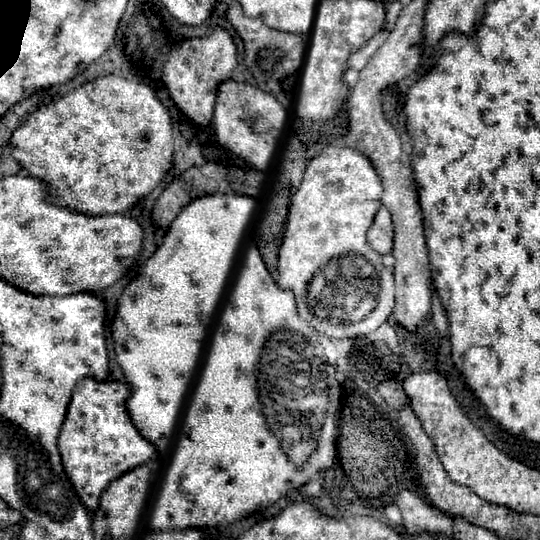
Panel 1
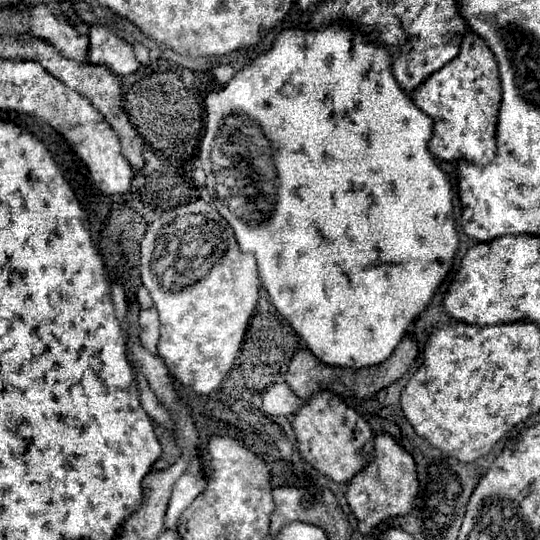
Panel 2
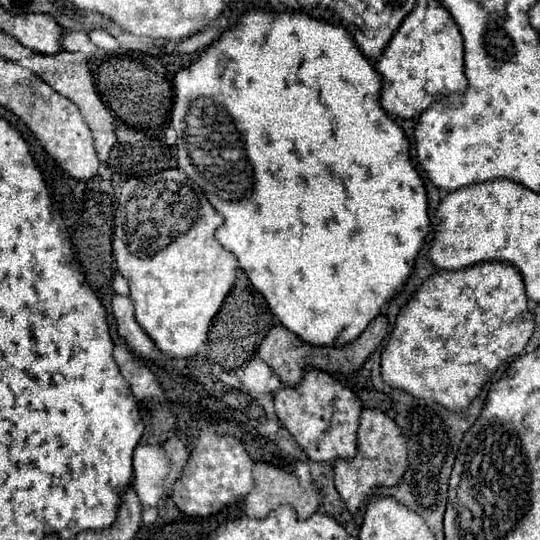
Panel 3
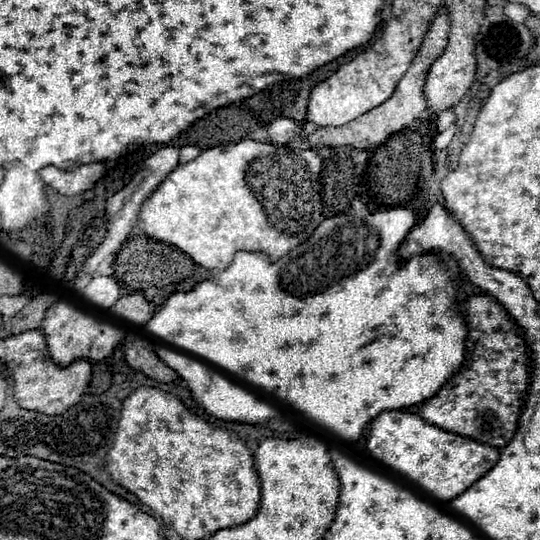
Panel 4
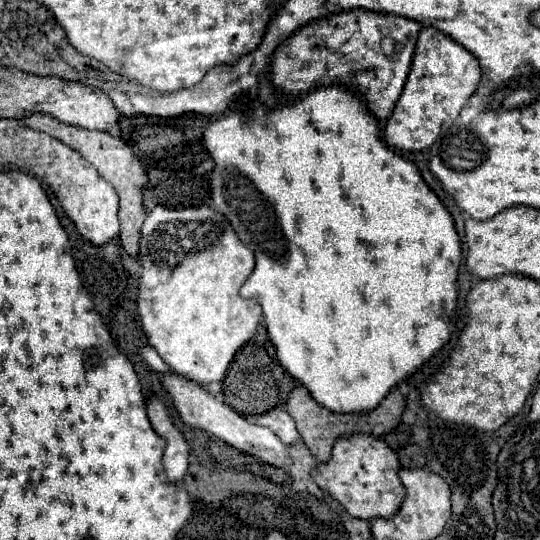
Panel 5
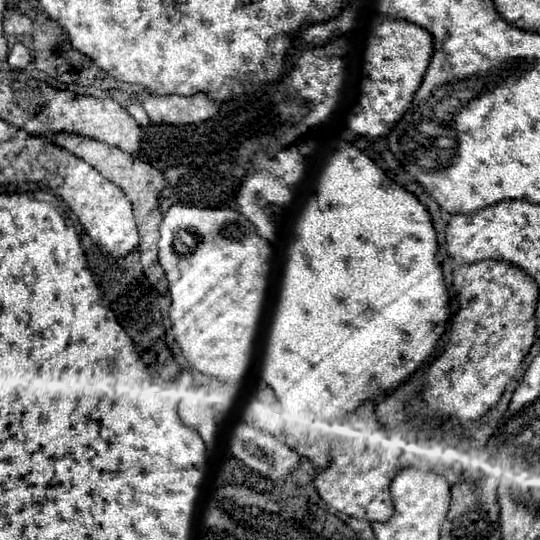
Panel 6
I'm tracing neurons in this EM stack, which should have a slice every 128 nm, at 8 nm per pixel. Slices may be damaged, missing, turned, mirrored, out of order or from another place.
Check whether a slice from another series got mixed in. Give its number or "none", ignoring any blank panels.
none

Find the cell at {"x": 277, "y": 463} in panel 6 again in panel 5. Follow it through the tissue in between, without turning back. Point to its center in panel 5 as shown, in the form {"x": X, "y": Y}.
{"x": 202, "y": 411}

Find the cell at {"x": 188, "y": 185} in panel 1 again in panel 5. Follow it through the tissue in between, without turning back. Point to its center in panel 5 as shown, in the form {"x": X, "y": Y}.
{"x": 320, "y": 428}

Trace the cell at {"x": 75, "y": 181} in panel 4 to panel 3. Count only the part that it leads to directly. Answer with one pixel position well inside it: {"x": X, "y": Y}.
{"x": 152, "y": 465}

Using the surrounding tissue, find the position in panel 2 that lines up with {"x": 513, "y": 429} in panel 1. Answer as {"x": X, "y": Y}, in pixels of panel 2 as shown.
{"x": 22, "y": 134}

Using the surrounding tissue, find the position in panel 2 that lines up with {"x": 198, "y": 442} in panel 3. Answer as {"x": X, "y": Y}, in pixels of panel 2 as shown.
{"x": 220, "y": 472}

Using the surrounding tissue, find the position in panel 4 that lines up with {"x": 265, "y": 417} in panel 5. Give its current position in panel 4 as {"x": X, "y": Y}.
{"x": 109, "y": 281}

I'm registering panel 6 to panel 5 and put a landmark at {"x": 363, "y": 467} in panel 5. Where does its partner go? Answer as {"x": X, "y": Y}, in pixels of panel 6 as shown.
{"x": 347, "y": 459}

